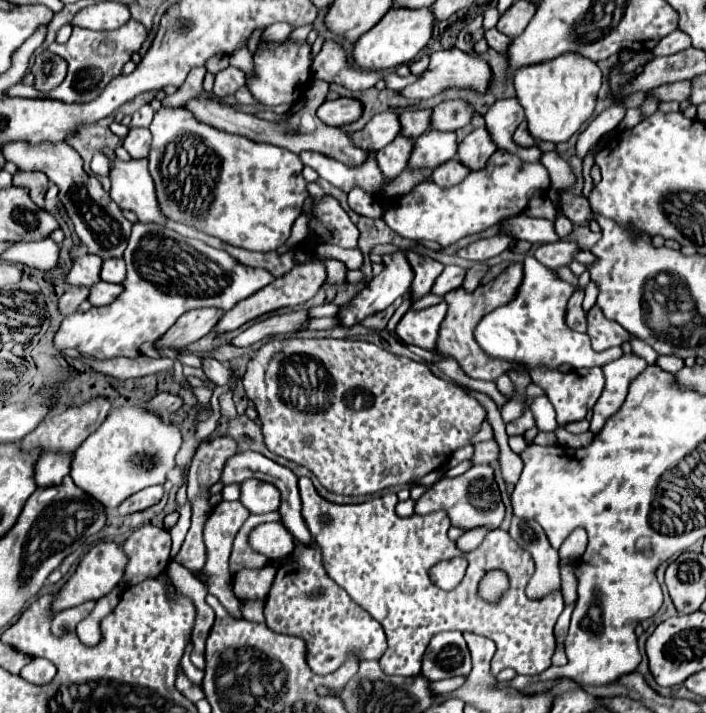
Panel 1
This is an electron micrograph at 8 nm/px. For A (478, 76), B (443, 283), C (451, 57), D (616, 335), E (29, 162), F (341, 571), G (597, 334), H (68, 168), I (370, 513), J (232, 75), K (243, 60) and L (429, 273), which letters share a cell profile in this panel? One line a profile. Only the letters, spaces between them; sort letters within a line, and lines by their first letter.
A C
B
D G
E H
F I
J
K
L

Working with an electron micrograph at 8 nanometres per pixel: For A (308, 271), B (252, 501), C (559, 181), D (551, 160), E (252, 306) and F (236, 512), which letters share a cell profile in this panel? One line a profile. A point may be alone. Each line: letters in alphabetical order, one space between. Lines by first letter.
A E
B
C D
F

